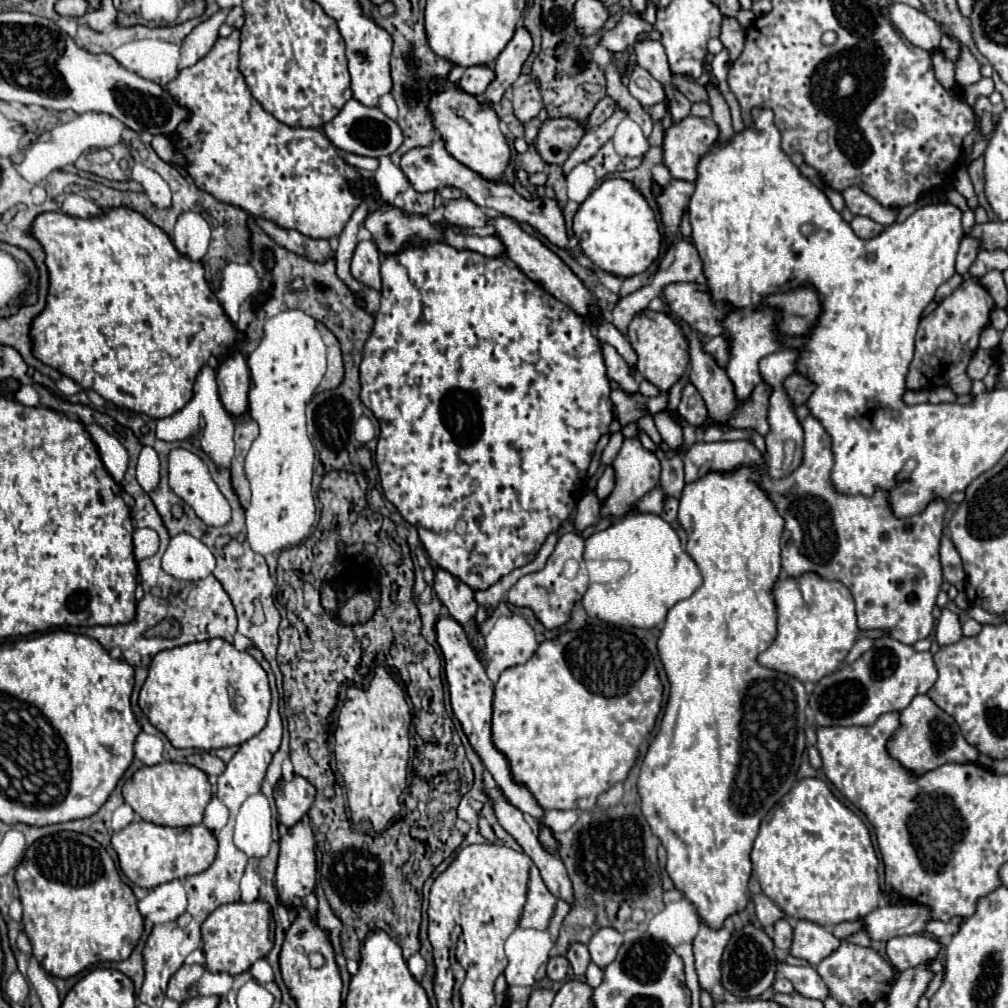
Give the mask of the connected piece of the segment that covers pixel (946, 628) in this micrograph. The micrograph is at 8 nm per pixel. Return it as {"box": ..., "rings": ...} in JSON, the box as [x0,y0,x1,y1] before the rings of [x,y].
{"box":[934,607,962,645],"rings":[[[946,607],[942,609],[942,615],[938,619],[934,639],[936,639],[938,645],[950,645],[950,643],[956,643],[956,641],[962,639],[962,625],[958,621],[958,615],[948,611]]]}

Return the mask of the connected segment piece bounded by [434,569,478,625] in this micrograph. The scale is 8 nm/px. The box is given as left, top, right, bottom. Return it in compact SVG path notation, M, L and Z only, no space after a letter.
M436 569L434 591L436 591L438 599L446 605L448 613L458 623L464 625L466 621L470 621L476 615L478 605L474 601L474 591L470 587L466 587L466 583L462 583L458 577L450 575L448 571Z

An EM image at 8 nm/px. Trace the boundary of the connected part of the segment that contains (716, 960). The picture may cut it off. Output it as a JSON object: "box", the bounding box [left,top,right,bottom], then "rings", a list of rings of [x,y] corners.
{"box":[692,917,734,991],"rings":[[[732,917],[724,921],[722,929],[712,929],[702,921],[700,931],[692,941],[692,951],[696,957],[696,973],[700,979],[700,987],[706,991],[710,991],[720,981],[720,959],[732,929],[734,929]]]}

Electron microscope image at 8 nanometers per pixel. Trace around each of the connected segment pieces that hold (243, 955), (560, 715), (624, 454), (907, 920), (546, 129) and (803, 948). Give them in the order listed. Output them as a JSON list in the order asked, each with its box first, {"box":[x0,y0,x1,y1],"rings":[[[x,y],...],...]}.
[{"box":[202,899,273,975],"rings":[[[260,899],[252,903],[238,901],[220,905],[202,923],[202,943],[208,971],[222,971],[230,975],[240,975],[248,971],[254,961],[266,957],[273,948],[273,942],[270,941],[270,905]]]},{"box":[492,623,662,811],"rings":[[[596,623],[592,627],[572,631],[572,633],[562,633],[556,639],[548,639],[548,641],[540,643],[538,651],[524,665],[510,667],[500,675],[500,679],[494,687],[493,698],[492,743],[508,759],[512,779],[518,785],[526,785],[542,809],[590,811],[596,805],[596,799],[600,793],[608,791],[614,783],[622,783],[628,777],[628,771],[636,761],[638,747],[640,747],[642,739],[652,731],[652,727],[656,723],[660,703],[662,703],[662,683],[658,679],[658,671],[656,671],[656,665],[654,665],[650,651],[644,647],[644,643],[636,635],[632,635],[620,627],[608,625],[608,623]]]},{"box":[612,439,660,503],"rings":[[[626,439],[612,463],[616,479],[616,495],[620,501],[634,503],[652,491],[660,479],[658,457],[644,449],[638,439]]]},{"box":[864,903,930,941],"rings":[[[918,903],[898,905],[898,907],[880,907],[864,917],[866,933],[874,941],[888,941],[898,935],[920,933],[930,921],[930,909]]]},{"box":[536,117,586,165],"rings":[[[572,117],[548,119],[538,131],[536,147],[548,165],[562,165],[576,149],[586,129]]]},{"box":[790,921,840,965],"rings":[[[812,921],[798,923],[794,927],[794,939],[790,945],[792,957],[804,959],[810,965],[818,965],[824,957],[828,957],[838,949],[840,941],[830,931],[826,931],[826,927],[820,927]]]}]

